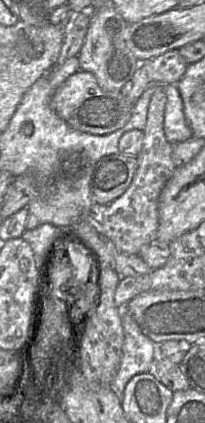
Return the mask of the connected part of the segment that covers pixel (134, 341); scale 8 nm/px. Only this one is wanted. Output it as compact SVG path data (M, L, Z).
M127 311L121 315L121 321L124 332L122 358L110 385L120 400L128 381L137 374L149 371L157 356L157 346L142 332Z

